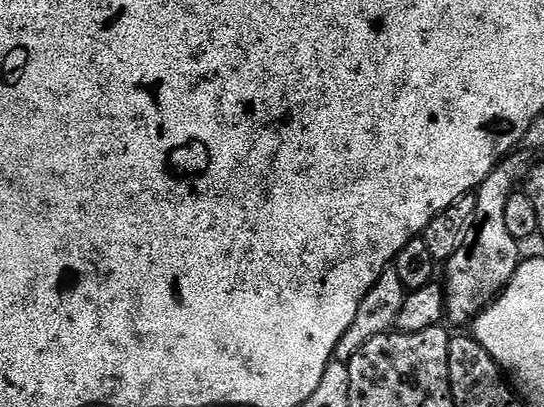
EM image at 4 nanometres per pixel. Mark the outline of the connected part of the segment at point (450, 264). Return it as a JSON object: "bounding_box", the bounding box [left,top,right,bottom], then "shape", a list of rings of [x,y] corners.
{"bounding_box":[444,155,528,325],"shape":[[[511,155],[494,168],[488,178],[484,178],[476,193],[476,214],[468,230],[468,238],[464,238],[464,246],[460,246],[460,250],[456,250],[456,254],[452,254],[452,258],[444,265],[444,316],[454,324],[473,325],[474,319],[502,295],[502,289],[508,286],[512,274],[516,274],[518,269],[520,244],[512,238],[512,234],[508,234],[504,223],[505,206],[516,190],[514,176],[521,177],[528,168],[525,158],[518,155]]]}

